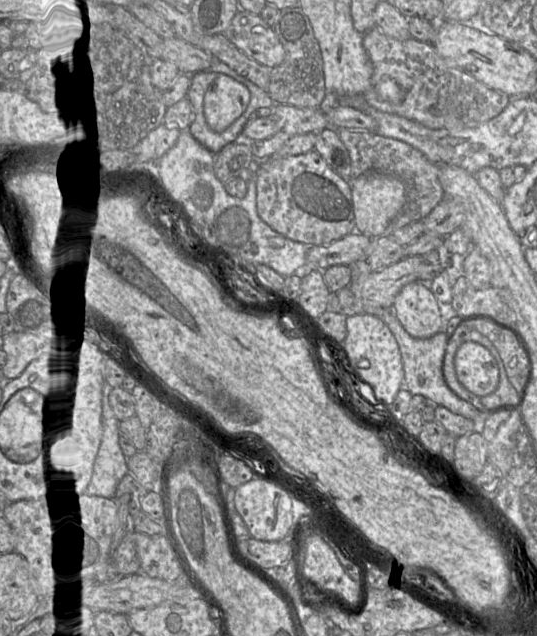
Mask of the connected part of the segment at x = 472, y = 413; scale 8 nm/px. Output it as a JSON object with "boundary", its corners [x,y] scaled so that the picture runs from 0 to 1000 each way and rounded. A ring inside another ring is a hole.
{"boundary":[[[732,487],[713,494],[713,506],[724,514],[743,542],[752,577],[752,608],[767,621],[786,621],[810,638],[825,638],[840,648],[860,653],[886,667],[898,665],[909,651],[885,642],[879,635],[857,627],[832,605],[827,594],[827,561],[832,536],[827,522],[819,522],[797,533],[780,533],[764,528],[737,500]]]}

